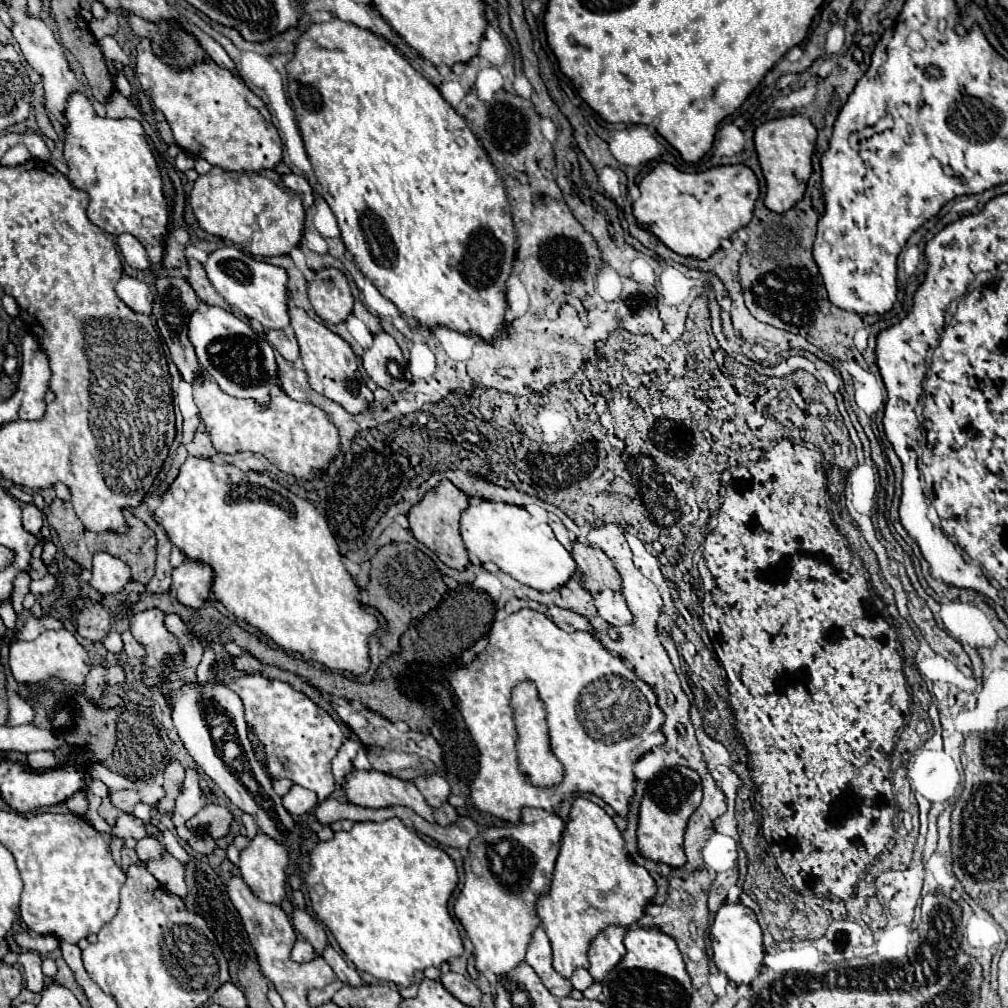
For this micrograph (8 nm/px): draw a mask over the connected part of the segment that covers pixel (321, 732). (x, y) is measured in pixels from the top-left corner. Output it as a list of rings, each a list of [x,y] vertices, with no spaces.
[[[244,674],[224,680],[222,684],[236,692],[244,702],[246,722],[266,754],[264,766],[268,778],[288,778],[292,784],[316,792],[320,802],[326,800],[336,790],[330,762],[344,740],[340,726],[330,718],[330,714],[316,706],[304,692],[294,690],[282,680],[268,680],[260,674]]]

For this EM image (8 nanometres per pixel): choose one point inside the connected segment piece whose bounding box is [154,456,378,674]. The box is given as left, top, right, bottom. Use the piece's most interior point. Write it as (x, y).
(276, 565)

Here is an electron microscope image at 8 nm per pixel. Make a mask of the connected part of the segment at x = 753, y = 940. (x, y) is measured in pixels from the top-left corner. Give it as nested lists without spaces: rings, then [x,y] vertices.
[[[724,902],[714,916],[714,924],[710,928],[710,940],[714,950],[714,956],[712,956],[714,964],[732,982],[750,984],[750,980],[760,974],[762,956],[764,956],[762,928],[756,920],[756,914],[748,906],[744,906],[742,902]]]

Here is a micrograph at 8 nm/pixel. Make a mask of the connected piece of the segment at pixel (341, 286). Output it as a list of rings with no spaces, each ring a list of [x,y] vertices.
[[[336,268],[316,272],[316,278],[308,282],[308,298],[314,312],[328,324],[344,322],[354,304],[348,278]]]

